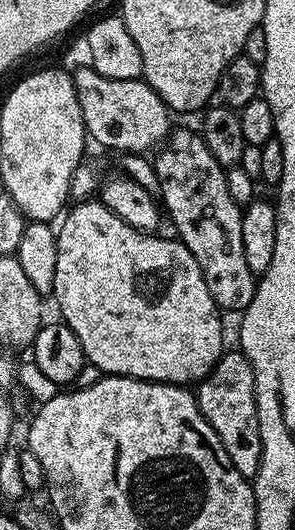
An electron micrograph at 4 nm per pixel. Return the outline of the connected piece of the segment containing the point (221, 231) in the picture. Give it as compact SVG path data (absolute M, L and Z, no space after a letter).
M181 128L178 132L177 129L170 131L168 140L164 141L156 156L159 200L168 219L170 216L177 227L176 239L185 244L187 250L191 250L195 262L199 262L199 270L203 270L203 282L207 282L207 290L211 290L211 298L217 303L218 309L234 314L244 312L247 306L251 306L251 298L255 298L257 280L251 266L247 266L246 256L243 255L243 208L235 202L235 198L231 198L231 190L227 190L226 169L221 168L219 162L215 162L215 157L211 155L211 150L207 150L207 142L200 131L193 129L192 132L189 128Z

